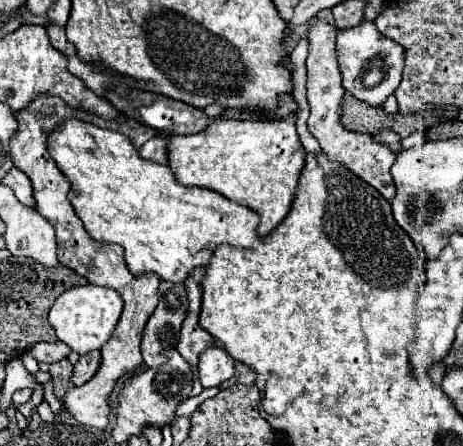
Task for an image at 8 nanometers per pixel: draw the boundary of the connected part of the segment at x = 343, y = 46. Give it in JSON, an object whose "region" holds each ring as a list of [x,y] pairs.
{"region":[[[360,22],[354,28],[338,30],[338,66],[342,72],[342,86],[356,96],[358,100],[370,104],[370,106],[382,106],[384,100],[394,94],[402,80],[404,70],[404,48],[388,40],[388,36],[382,36],[374,22]]]}

